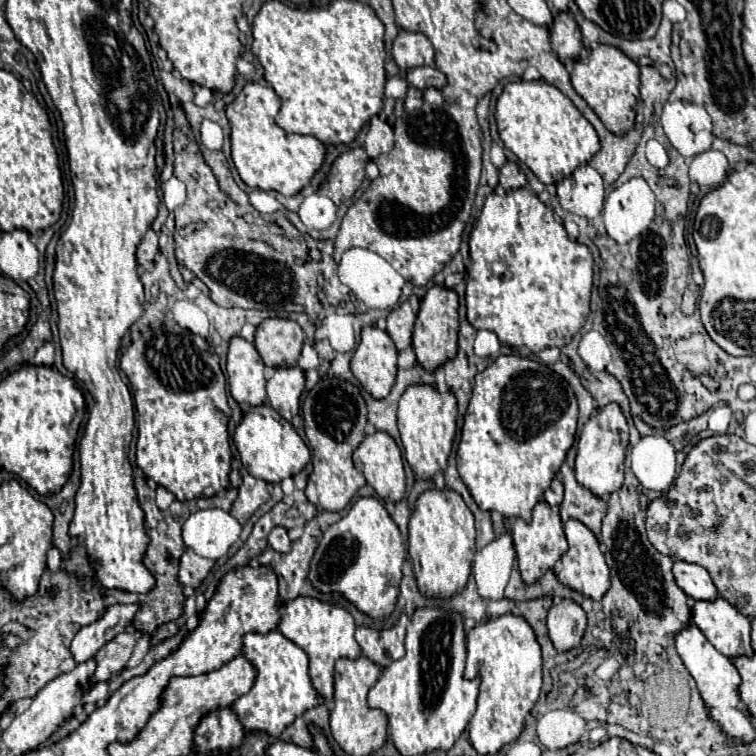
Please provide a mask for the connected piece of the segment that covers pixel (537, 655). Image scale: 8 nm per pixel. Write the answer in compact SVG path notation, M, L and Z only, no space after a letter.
M503 614L489 622L477 622L467 634L467 668L465 676L481 676L477 710L469 722L469 742L479 754L497 754L505 744L519 738L523 730L523 718L533 708L541 690L541 648L537 636L523 616Z

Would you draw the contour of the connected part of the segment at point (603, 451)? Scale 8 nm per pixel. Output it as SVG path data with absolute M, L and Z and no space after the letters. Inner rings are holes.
M611 402L595 412L589 418L583 432L579 434L577 444L577 460L575 460L575 478L581 486L589 488L595 496L609 496L623 484L623 464L625 450L629 444L629 424L619 408L619 404Z

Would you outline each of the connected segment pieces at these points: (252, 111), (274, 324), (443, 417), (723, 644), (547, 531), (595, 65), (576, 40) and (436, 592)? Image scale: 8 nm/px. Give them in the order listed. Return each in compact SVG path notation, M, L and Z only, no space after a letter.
M247 82L243 90L227 104L225 112L231 124L231 156L241 180L259 190L275 190L283 196L297 194L309 184L325 158L323 144L313 136L289 134L275 124L281 100L269 84Z
M265 318L255 332L255 346L267 366L293 366L301 354L305 334L295 320Z
M413 384L399 400L399 434L405 448L405 458L419 478L433 478L437 470L447 468L447 458L455 438L457 398L451 390L439 392L435 384Z
M725 598L697 600L691 610L691 620L721 654L753 654L749 640L749 618L733 608Z
M539 502L533 508L533 520L531 522L525 522L523 518L513 518L511 526L513 526L513 542L515 542L515 550L517 550L517 562L519 562L521 578L525 584L531 584L545 570L553 568L555 562L561 558L561 554L567 548L559 510L547 502Z
M599 44L587 52L585 60L579 58L573 62L571 82L613 134L621 134L633 128L635 106L639 98L639 66L625 52L611 44Z
M559 12L549 28L551 46L561 62L575 60L581 52L581 30L571 12Z
M427 488L425 492L419 494L411 520L409 520L409 556L413 560L413 574L417 578L417 586L421 594L425 596L443 596L449 598L455 592L461 592L465 588L467 578L471 574L471 564L473 564L473 552L475 552L475 520L471 510L467 508L465 500L461 498L459 492L451 488Z

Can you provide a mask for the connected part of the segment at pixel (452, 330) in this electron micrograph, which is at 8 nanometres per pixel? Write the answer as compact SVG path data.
M431 286L427 294L421 300L421 308L415 320L415 330L413 330L413 348L417 354L417 362L423 368L437 368L445 360L453 358L457 352L457 330L459 330L459 318L457 318L457 294L451 288L445 286Z

